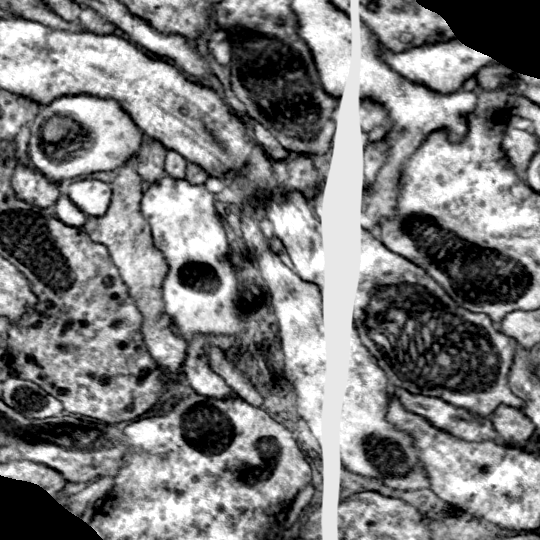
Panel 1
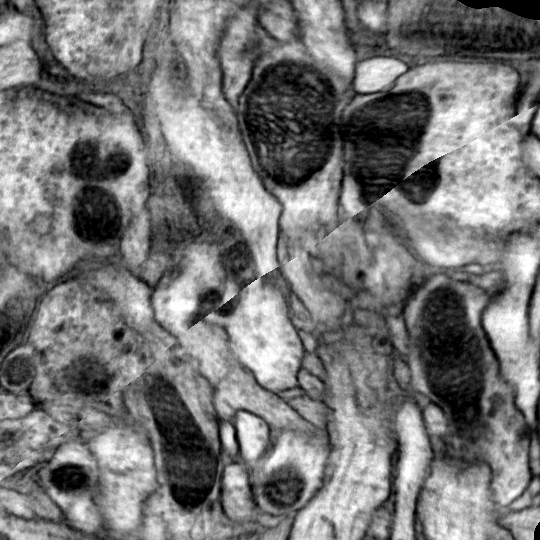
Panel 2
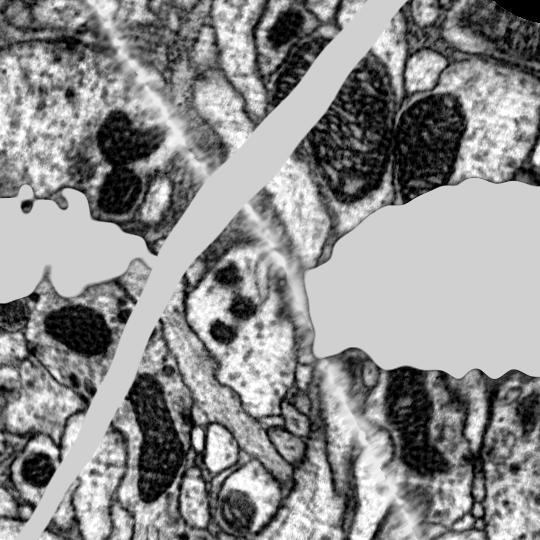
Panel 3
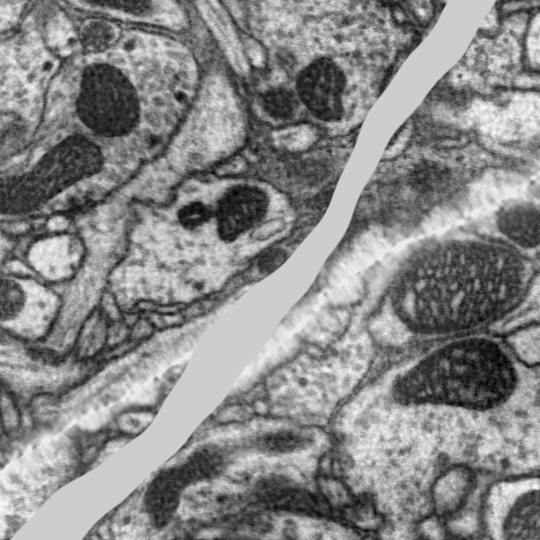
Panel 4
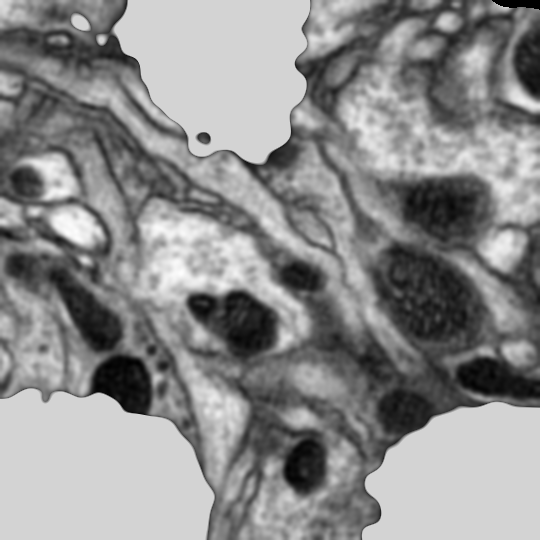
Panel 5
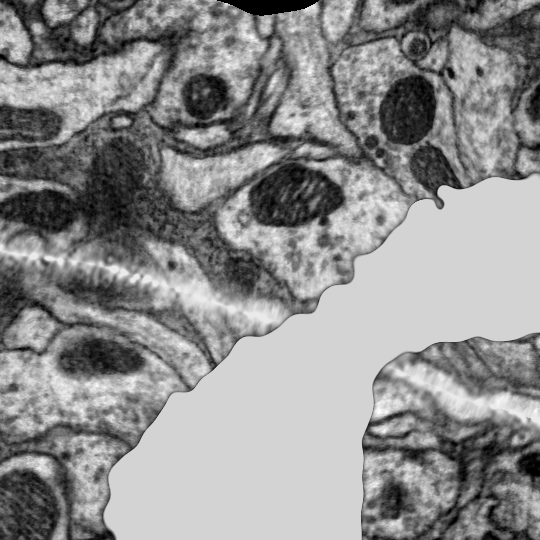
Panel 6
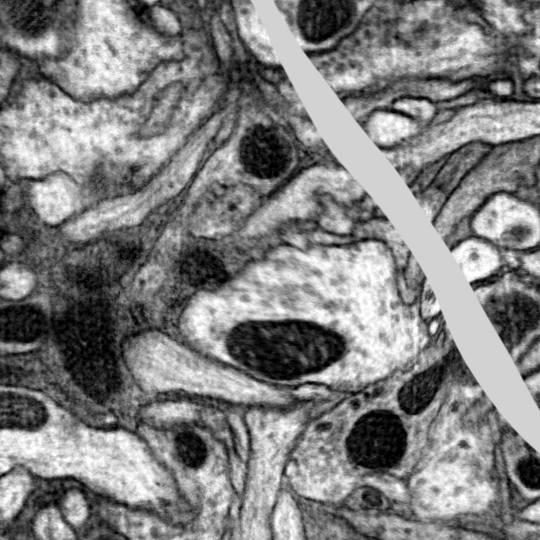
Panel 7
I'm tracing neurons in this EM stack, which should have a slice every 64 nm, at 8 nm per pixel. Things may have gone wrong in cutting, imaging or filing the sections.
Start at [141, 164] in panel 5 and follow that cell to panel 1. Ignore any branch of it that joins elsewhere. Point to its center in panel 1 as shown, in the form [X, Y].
[175, 165]

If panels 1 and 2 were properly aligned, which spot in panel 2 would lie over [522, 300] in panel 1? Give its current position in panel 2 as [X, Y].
[396, 89]

